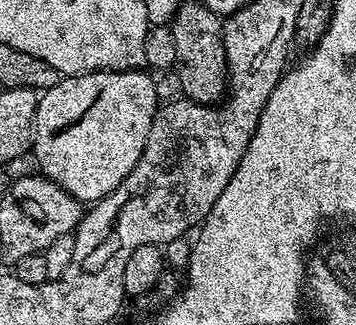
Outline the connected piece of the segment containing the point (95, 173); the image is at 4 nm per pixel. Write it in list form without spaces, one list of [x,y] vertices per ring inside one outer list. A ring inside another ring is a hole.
[[[96,70],[94,74],[76,74],[60,77],[53,88],[38,95],[33,131],[33,155],[39,161],[42,177],[55,182],[69,196],[84,204],[94,204],[107,194],[112,194],[133,172],[145,140],[149,140],[149,128],[153,128],[155,113],[159,111],[161,99],[155,91],[155,82],[149,75],[138,70]]]

